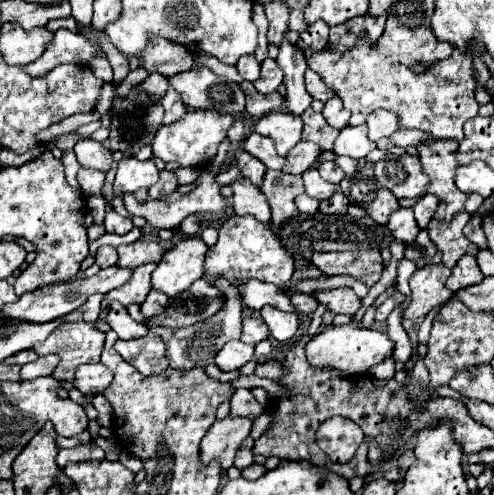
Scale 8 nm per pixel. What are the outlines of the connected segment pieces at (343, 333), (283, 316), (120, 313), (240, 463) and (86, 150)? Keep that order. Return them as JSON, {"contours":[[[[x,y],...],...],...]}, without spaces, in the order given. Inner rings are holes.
{"contours":[[[[352,324],[346,326],[328,326],[320,334],[316,334],[308,344],[306,344],[306,356],[310,366],[314,368],[334,368],[338,372],[348,372],[348,374],[360,374],[370,370],[372,366],[380,364],[386,356],[394,352],[394,342],[388,338],[386,332],[378,328],[362,328]]],[[[264,306],[260,310],[262,314],[262,320],[268,324],[270,328],[270,334],[278,340],[278,342],[284,342],[284,340],[290,340],[296,330],[298,330],[298,318],[296,314],[288,314],[288,312],[280,312],[276,310],[274,306]]],[[[104,304],[102,306],[108,316],[106,316],[106,322],[108,326],[122,338],[122,340],[132,340],[132,338],[140,338],[148,332],[148,328],[140,322],[134,322],[130,318],[130,314],[126,312],[126,308],[122,304]]],[[[240,446],[240,448],[238,448],[238,452],[236,452],[236,460],[234,460],[234,466],[236,466],[238,470],[244,470],[244,468],[246,468],[246,466],[250,466],[252,462],[254,462],[252,450],[248,450],[248,448]]],[[[90,138],[80,140],[74,148],[74,154],[76,154],[80,166],[84,166],[84,168],[108,172],[110,166],[112,166],[112,152],[106,150],[100,142],[90,140]]]]}

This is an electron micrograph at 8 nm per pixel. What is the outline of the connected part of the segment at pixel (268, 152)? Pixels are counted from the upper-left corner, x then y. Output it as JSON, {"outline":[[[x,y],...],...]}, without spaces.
{"outline":[[[252,132],[246,136],[244,144],[242,144],[242,150],[246,150],[248,154],[252,154],[254,158],[262,160],[262,164],[268,168],[268,170],[280,170],[284,166],[284,158],[276,154],[274,150],[274,142],[268,140],[266,136],[258,134],[258,132]]]}

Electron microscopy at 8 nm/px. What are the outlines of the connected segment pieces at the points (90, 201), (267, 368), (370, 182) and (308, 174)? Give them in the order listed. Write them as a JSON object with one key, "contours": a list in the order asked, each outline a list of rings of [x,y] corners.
{"contours":[[[[100,194],[92,195],[87,198],[87,207],[95,223],[103,222],[107,204],[108,202],[106,202]]],[[[266,362],[266,364],[256,364],[256,370],[254,374],[258,378],[270,378],[270,380],[278,380],[282,376],[284,368],[282,368],[282,362]]],[[[364,166],[354,174],[346,176],[340,182],[340,188],[350,200],[350,204],[364,208],[368,216],[378,224],[386,224],[388,216],[400,208],[396,196],[388,188],[378,186],[370,166]]],[[[310,166],[310,168],[302,174],[302,180],[304,180],[304,190],[306,190],[306,194],[312,196],[312,198],[328,200],[328,198],[332,196],[332,192],[334,192],[334,184],[326,182],[326,180],[318,174],[316,166]]]]}

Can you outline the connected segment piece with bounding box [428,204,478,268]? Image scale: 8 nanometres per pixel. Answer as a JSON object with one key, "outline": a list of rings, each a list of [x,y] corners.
{"outline":[[[440,204],[428,224],[430,240],[442,252],[442,264],[448,268],[452,268],[464,254],[472,254],[472,256],[478,254],[478,246],[472,244],[462,232],[462,228],[468,224],[468,220],[470,220],[470,214],[466,210],[458,212],[456,216],[452,216],[448,220],[446,208],[444,208],[444,204]]]}

